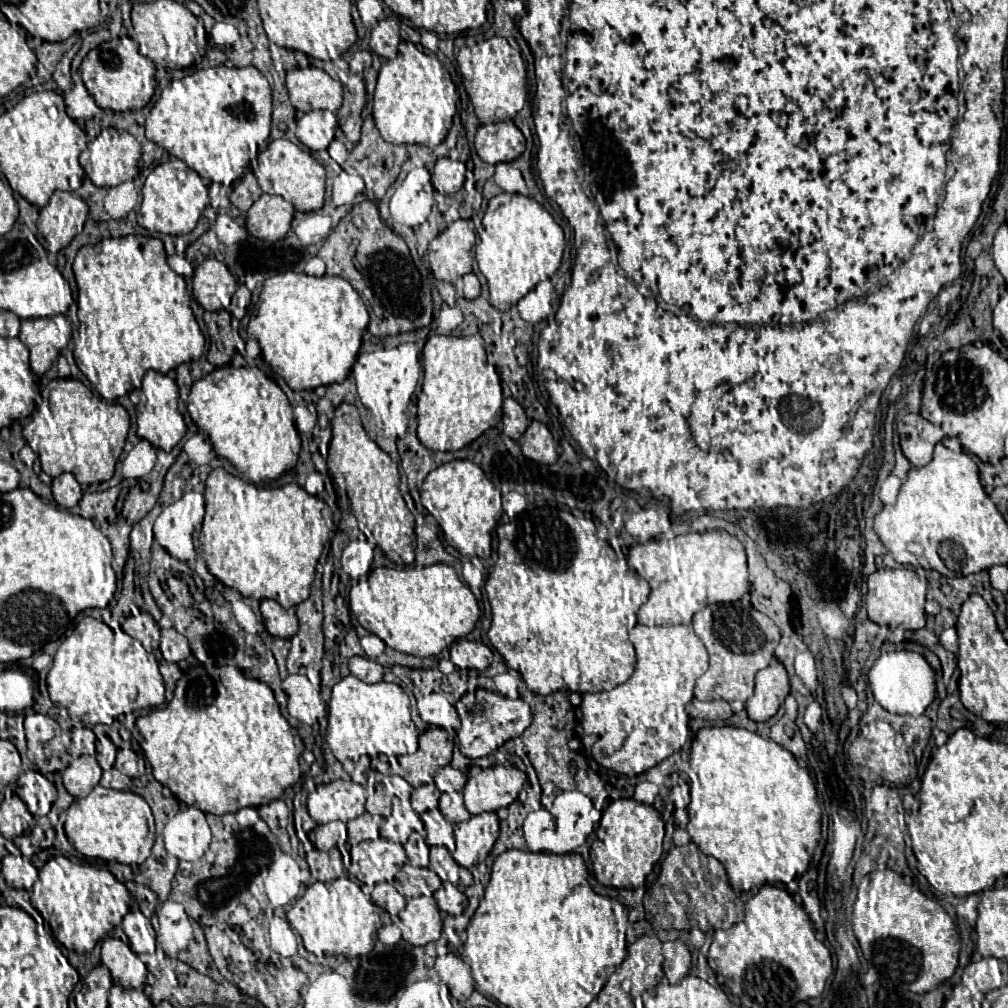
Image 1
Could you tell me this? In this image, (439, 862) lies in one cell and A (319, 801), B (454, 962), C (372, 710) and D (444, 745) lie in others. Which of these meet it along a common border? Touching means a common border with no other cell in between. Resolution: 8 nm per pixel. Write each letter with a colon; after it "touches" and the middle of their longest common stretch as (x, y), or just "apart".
A: apart
B: apart
C: apart
D: apart

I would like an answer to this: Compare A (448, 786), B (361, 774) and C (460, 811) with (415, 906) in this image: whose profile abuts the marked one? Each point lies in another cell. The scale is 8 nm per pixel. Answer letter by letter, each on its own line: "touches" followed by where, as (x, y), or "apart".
A: apart
B: apart
C: apart

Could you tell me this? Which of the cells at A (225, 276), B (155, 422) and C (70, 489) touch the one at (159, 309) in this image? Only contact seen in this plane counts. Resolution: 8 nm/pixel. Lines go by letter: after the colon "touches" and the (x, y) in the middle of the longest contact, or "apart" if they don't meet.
A: touches (190, 293)
B: touches (147, 371)
C: apart

